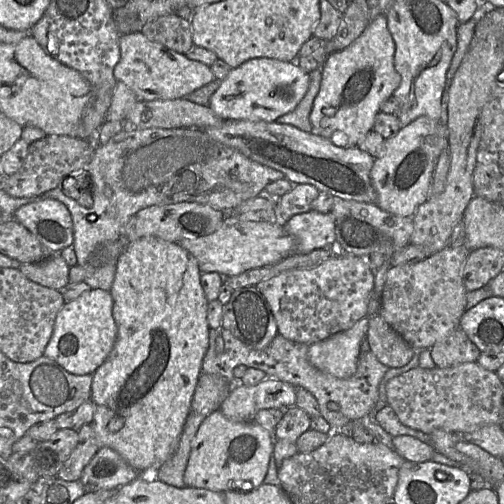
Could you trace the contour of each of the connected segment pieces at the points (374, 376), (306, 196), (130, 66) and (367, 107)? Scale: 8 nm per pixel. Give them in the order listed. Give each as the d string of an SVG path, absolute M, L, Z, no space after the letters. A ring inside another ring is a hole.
M226 329L221 330L221 337L224 340L223 352L217 353L215 344L211 345L202 363L202 373L219 375L226 382L230 383L232 388L237 385L237 379L233 374L234 368L239 365L245 365L248 368L256 368L263 371L268 377L288 382L294 387L302 387L316 399L321 416L329 423L331 430L333 428L341 428L348 421L358 420L373 410L378 400L380 381L389 369L380 363L371 351L361 353L360 347L355 373L349 378L340 379L322 372L310 364L307 356L309 345L287 340L279 334L262 350L256 350L247 346ZM330 401L339 405L338 412L328 409L327 404Z
M294 184L289 192L275 198L274 211L277 221L285 222L295 215L310 211L319 192L311 184Z
M141 32L121 34L120 60L113 69L116 81L124 83L138 100L172 100L185 98L193 91L215 80L211 68L202 62L188 59L184 54L168 49L148 39Z
M380 14L370 21L348 47L330 53L321 66L321 83L310 113L312 133L331 138L335 132L348 137L347 147L357 146L373 129L381 103L393 95L401 83L394 68L395 43L387 19Z

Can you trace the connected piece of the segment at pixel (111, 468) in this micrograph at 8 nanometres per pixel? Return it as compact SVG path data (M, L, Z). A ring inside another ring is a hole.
M110 447L100 448L82 471L80 482L85 492L120 488L140 477L142 472L130 466Z

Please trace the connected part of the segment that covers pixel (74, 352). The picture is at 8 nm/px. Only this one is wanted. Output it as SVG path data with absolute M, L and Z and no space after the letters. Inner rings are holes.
M90 289L67 301L56 316L52 337L44 355L75 375L93 374L106 360L117 337L113 318L113 298L109 291Z

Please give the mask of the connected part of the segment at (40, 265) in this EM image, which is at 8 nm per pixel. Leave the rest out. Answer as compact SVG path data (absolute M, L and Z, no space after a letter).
M60 253L35 263L21 263L19 270L29 280L61 291L69 284L70 266Z

